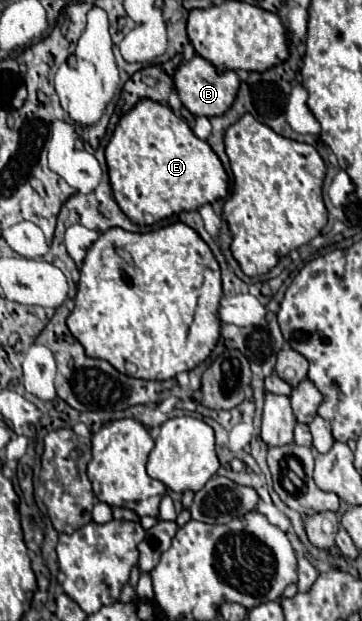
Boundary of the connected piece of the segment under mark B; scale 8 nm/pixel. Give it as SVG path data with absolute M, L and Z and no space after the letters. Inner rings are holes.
M195 55L191 61L181 65L175 71L175 89L179 93L179 99L183 105L193 113L193 115L203 115L203 117L215 117L221 115L233 105L237 89L239 89L239 75L235 71L225 71L217 73L217 69L205 61L203 57Z

